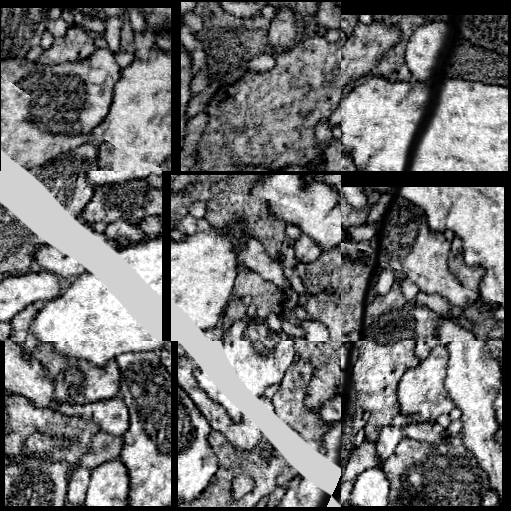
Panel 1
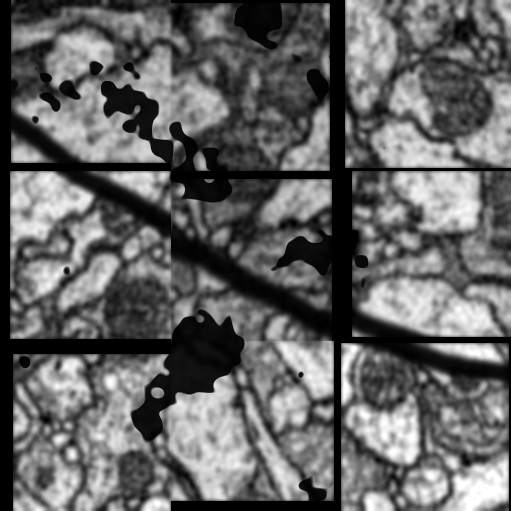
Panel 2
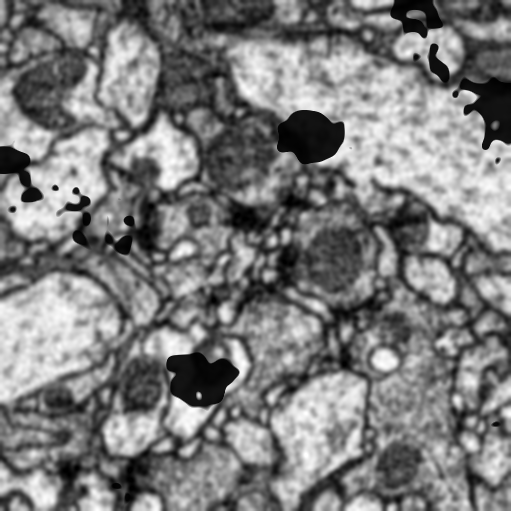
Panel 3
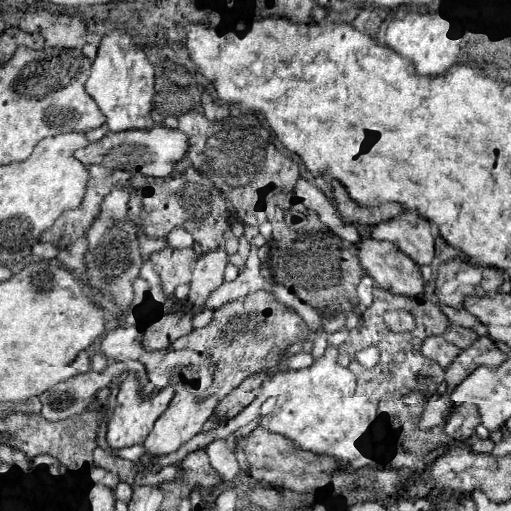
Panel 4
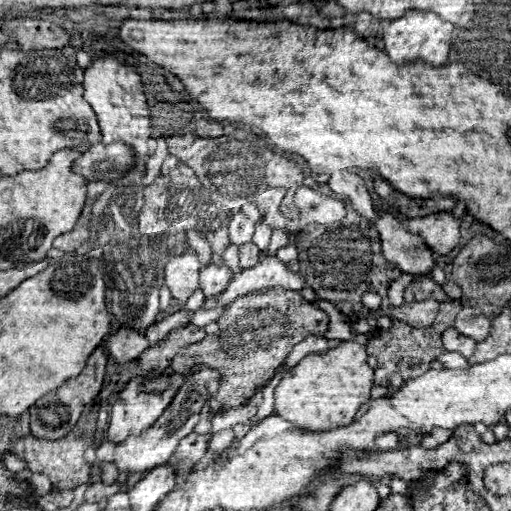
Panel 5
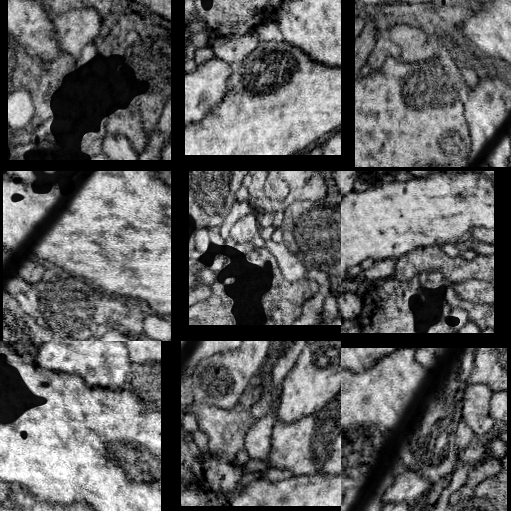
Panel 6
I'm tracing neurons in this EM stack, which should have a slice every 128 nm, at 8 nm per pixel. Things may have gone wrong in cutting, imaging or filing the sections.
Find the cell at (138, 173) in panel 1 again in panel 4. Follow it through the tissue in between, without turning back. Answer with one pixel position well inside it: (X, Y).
(9, 206)

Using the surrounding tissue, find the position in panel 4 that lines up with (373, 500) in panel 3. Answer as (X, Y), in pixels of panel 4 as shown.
(384, 504)

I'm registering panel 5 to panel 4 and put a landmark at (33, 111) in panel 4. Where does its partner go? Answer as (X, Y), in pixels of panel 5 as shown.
(35, 118)

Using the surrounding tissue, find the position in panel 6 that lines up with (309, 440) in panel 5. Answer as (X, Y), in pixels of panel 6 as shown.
(316, 85)

